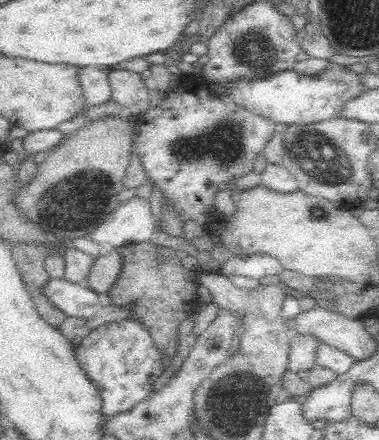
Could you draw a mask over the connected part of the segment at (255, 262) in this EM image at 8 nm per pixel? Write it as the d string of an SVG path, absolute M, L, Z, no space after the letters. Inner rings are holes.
M256 252L256 254L247 257L228 258L222 264L222 271L225 276L234 271L237 274L247 275L256 280L260 280L265 275L279 274L282 268L282 263L267 252Z

